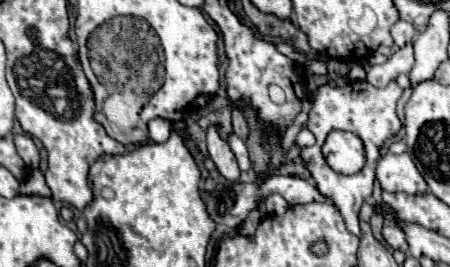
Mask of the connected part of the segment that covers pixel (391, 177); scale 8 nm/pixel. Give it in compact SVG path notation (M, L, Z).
M386 153L378 161L376 177L384 191L424 193L428 189L424 177L418 173L418 169L408 153L402 153L402 155Z

